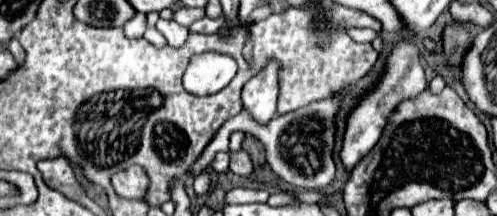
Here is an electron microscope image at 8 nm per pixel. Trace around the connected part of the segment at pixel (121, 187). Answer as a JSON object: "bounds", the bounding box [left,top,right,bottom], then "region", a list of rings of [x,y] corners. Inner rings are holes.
{"bounds":[113,165,147,199],"region":[[[133,165],[133,167],[113,175],[113,187],[121,197],[141,199],[145,195],[145,187],[147,187],[147,175],[141,167]]]}

